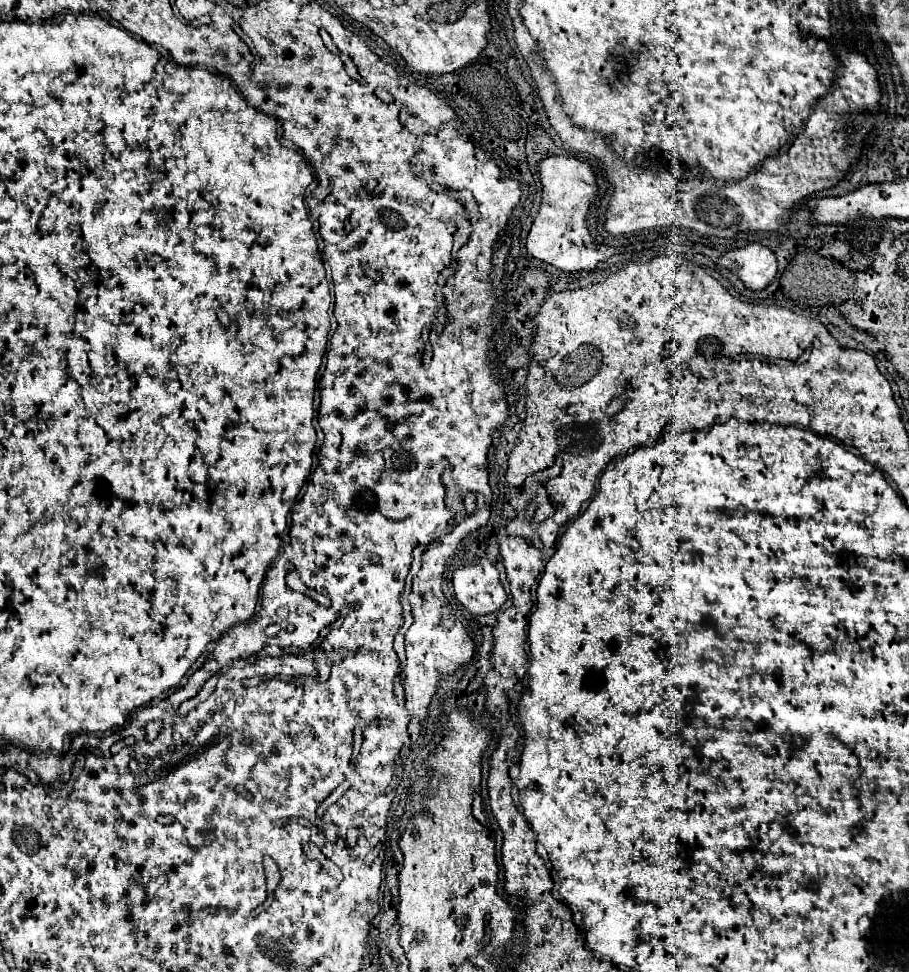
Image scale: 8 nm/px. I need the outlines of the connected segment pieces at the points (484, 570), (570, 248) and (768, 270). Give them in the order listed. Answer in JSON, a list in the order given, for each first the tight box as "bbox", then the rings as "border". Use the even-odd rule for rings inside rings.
[{"bbox":[452,559,508,615],"border":[[[476,559],[470,565],[458,567],[452,575],[452,583],[454,583],[454,591],[456,591],[456,599],[474,615],[486,615],[486,613],[494,613],[498,611],[508,595],[498,579],[498,569],[488,561],[488,559]]]},{"bbox":[526,157,620,271],"border":[[[546,157],[536,165],[538,179],[542,183],[542,201],[540,211],[532,221],[532,227],[526,237],[526,249],[532,257],[560,269],[560,271],[590,271],[600,261],[606,261],[610,255],[620,249],[594,243],[586,229],[586,213],[596,197],[596,177],[588,163],[578,161],[576,157]]]},{"bbox":[710,243,776,289],"border":[[[750,243],[728,253],[710,251],[710,255],[716,265],[730,269],[746,289],[766,289],[776,277],[776,257],[760,243]]]}]

